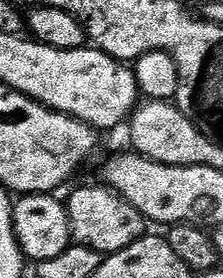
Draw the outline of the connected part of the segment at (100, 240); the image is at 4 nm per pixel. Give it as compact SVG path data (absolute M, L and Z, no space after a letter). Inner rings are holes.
M84 185L74 190L66 197L66 204L73 242L107 255L130 247L130 243L145 236L146 218L122 194L100 185Z

